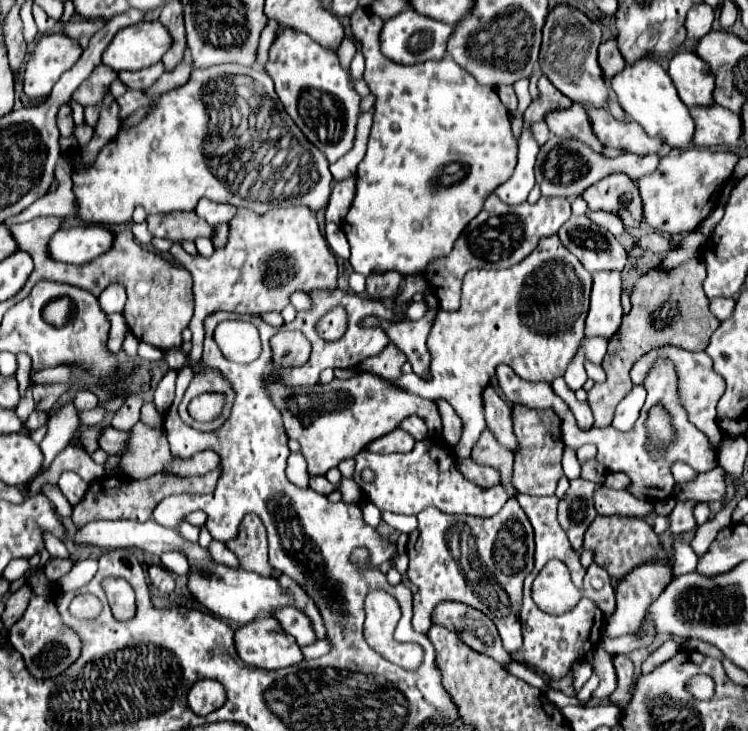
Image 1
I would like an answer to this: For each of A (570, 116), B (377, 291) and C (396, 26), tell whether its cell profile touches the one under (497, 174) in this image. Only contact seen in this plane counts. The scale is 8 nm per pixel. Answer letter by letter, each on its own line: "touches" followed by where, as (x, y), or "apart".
A: apart
B: touches (387, 270)
C: touches (398, 62)

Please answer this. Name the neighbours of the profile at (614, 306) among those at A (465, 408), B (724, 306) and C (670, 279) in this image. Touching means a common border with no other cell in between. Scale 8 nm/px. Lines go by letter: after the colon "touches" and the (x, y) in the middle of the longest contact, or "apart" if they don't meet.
A: touches (588, 305)
B: apart
C: touches (618, 328)

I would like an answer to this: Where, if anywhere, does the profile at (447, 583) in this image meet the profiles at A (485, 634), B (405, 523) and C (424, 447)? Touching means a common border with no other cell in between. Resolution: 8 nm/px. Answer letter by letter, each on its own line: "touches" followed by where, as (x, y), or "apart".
A: touches (481, 612)
B: touches (417, 525)
C: touches (463, 514)

